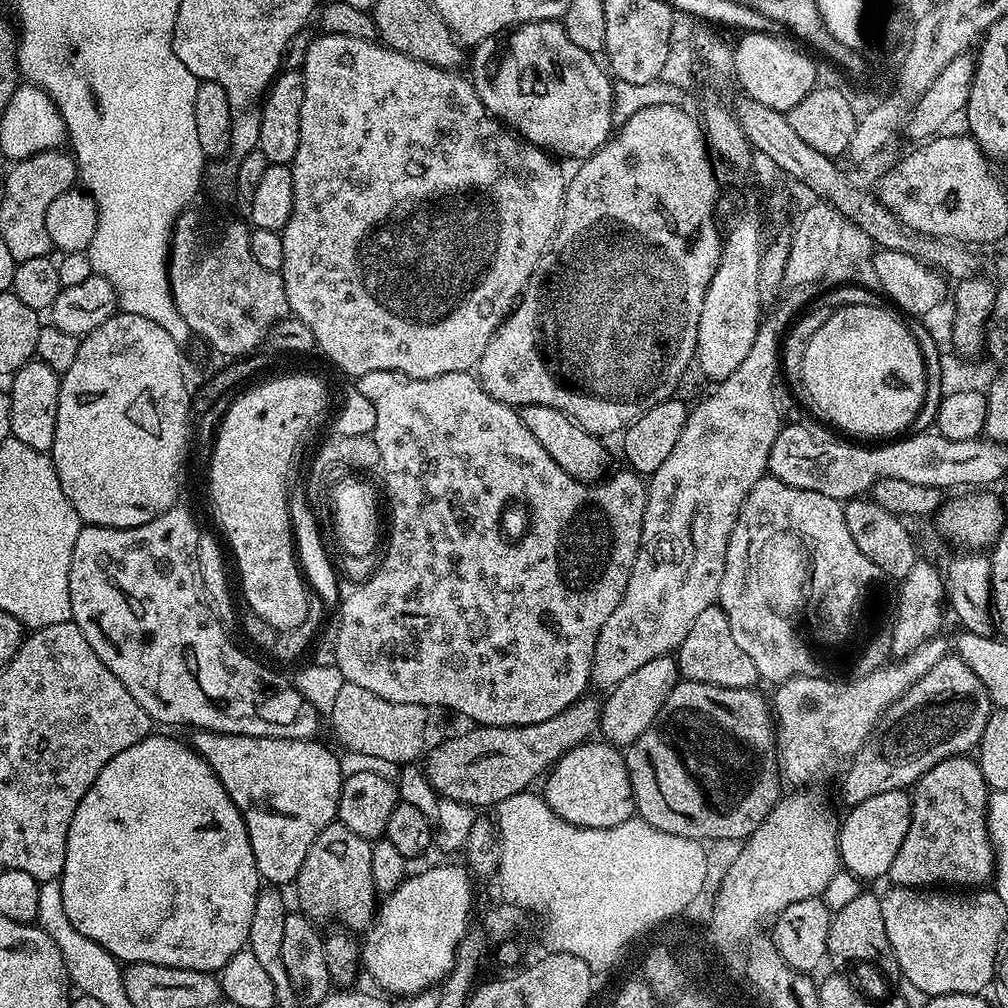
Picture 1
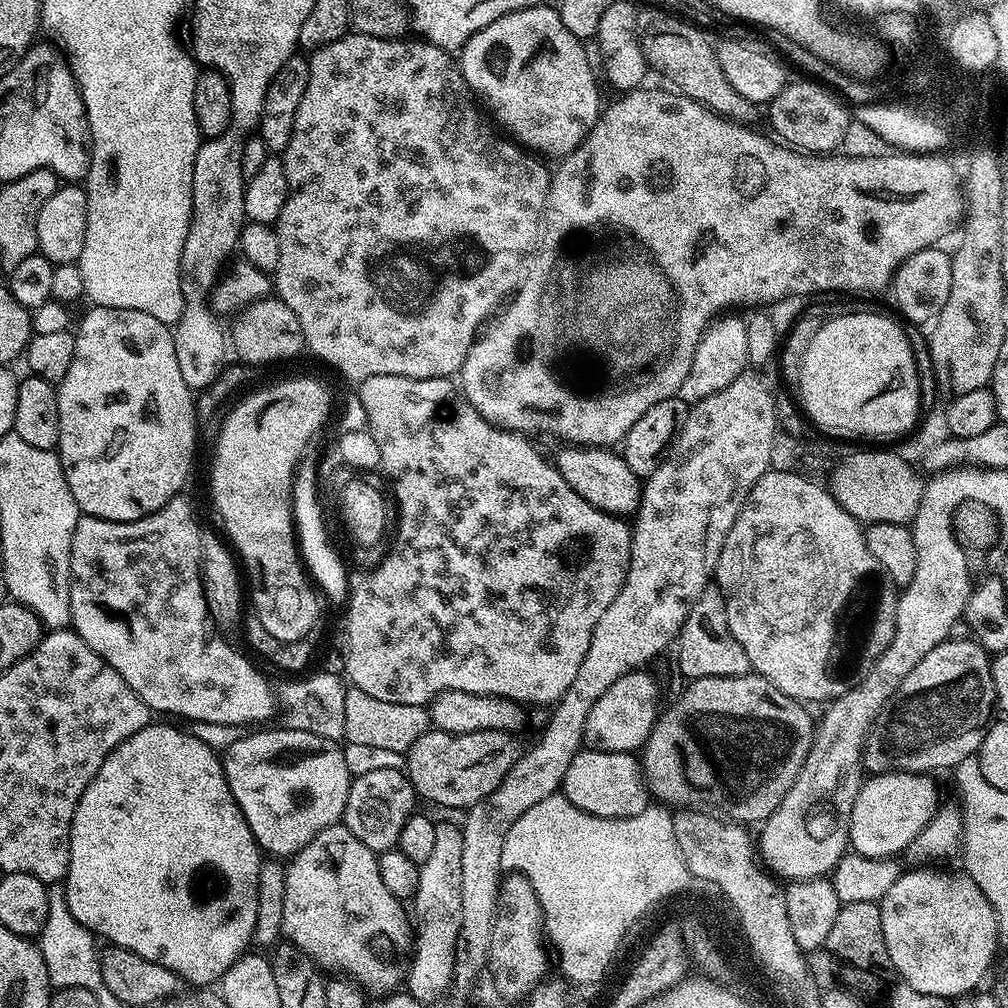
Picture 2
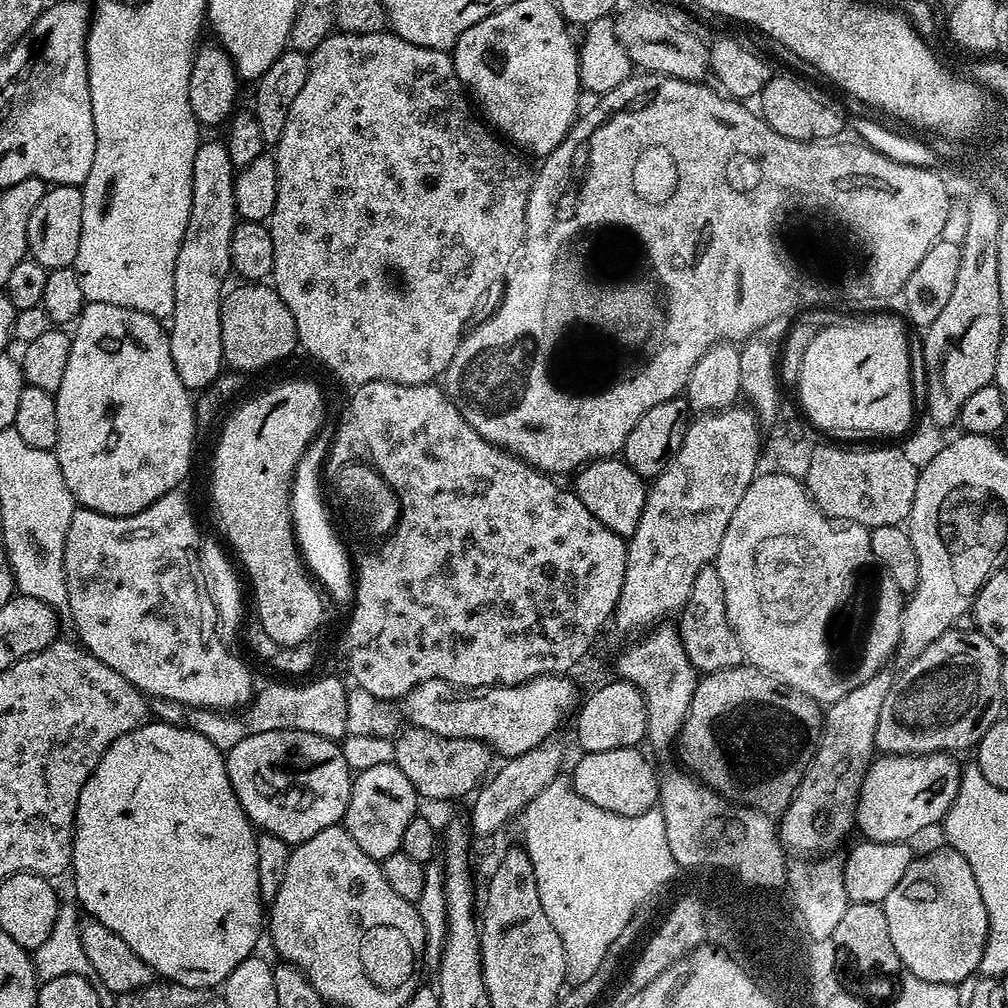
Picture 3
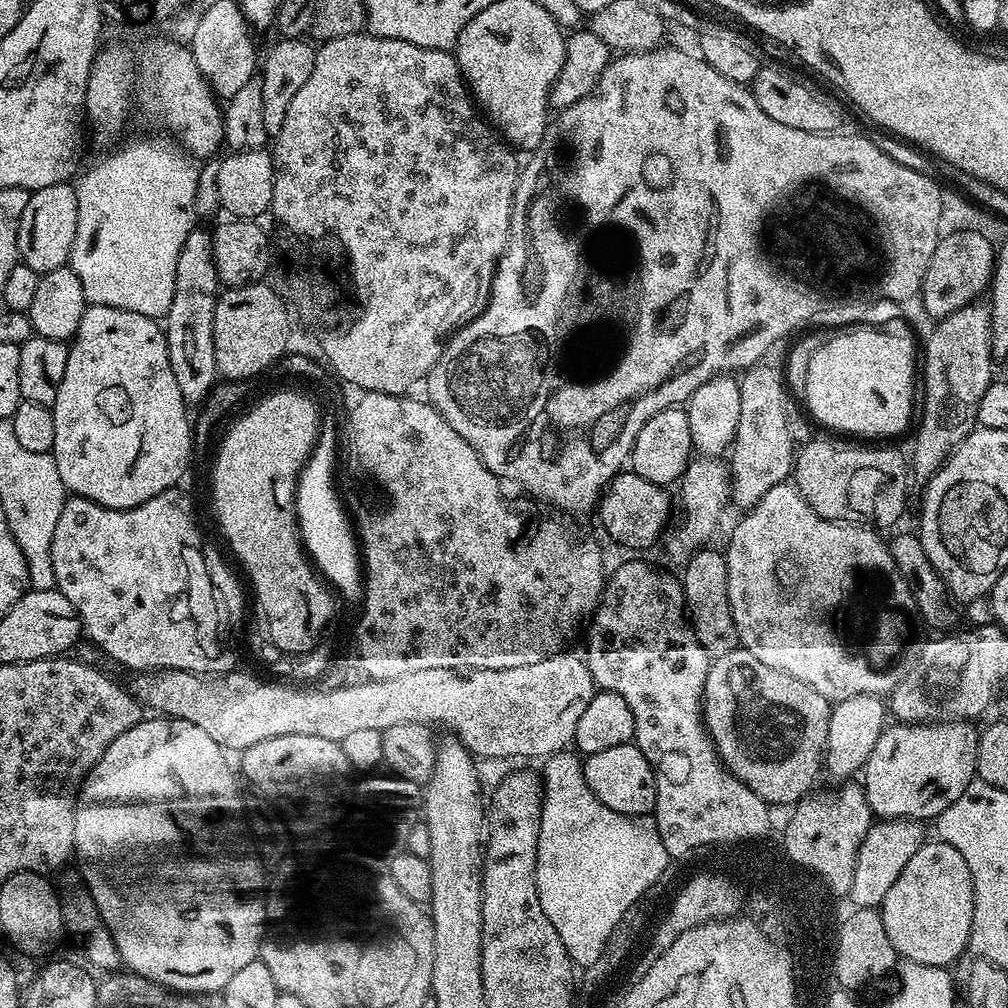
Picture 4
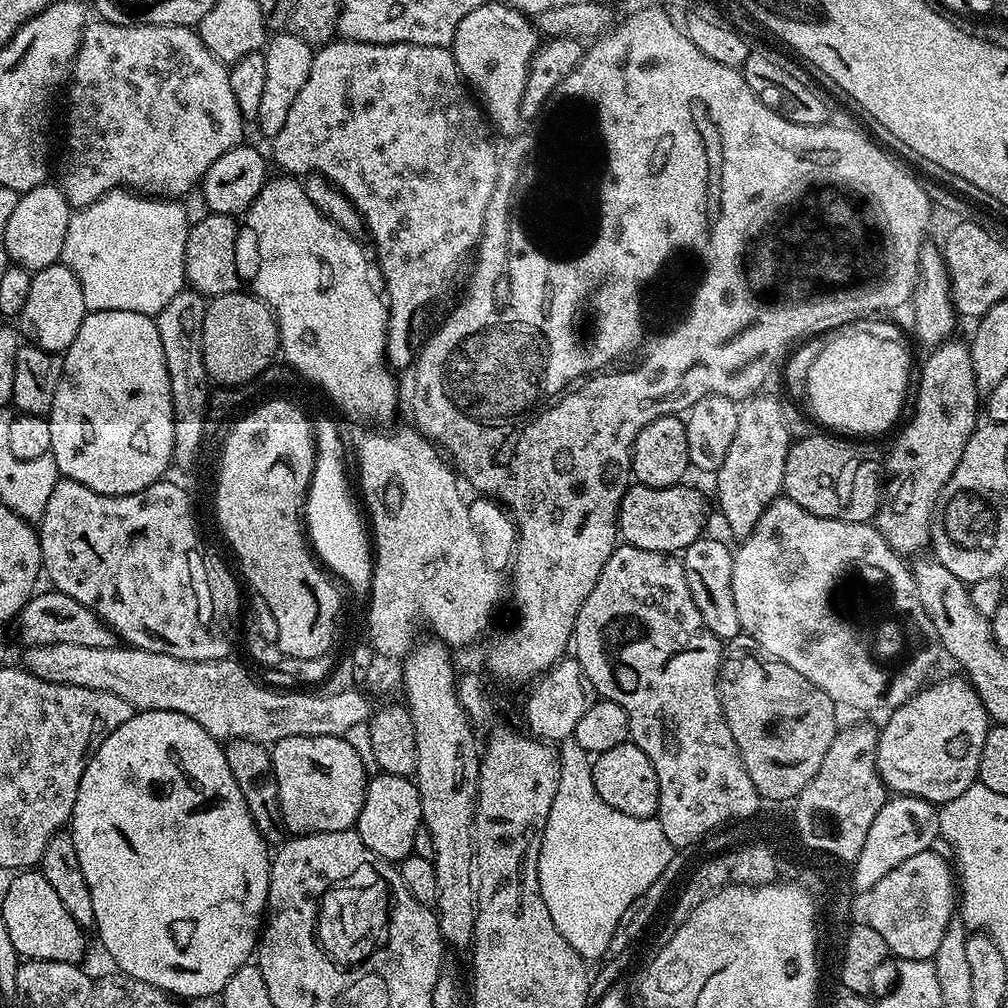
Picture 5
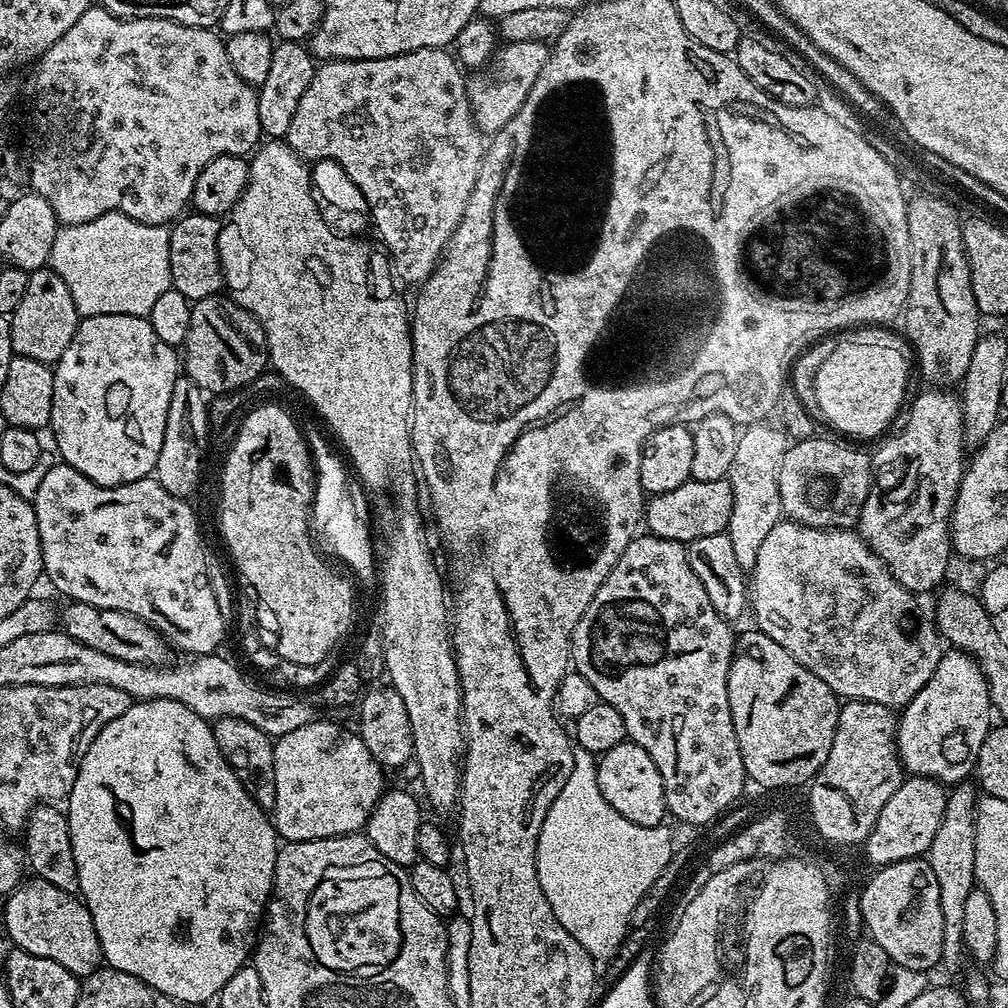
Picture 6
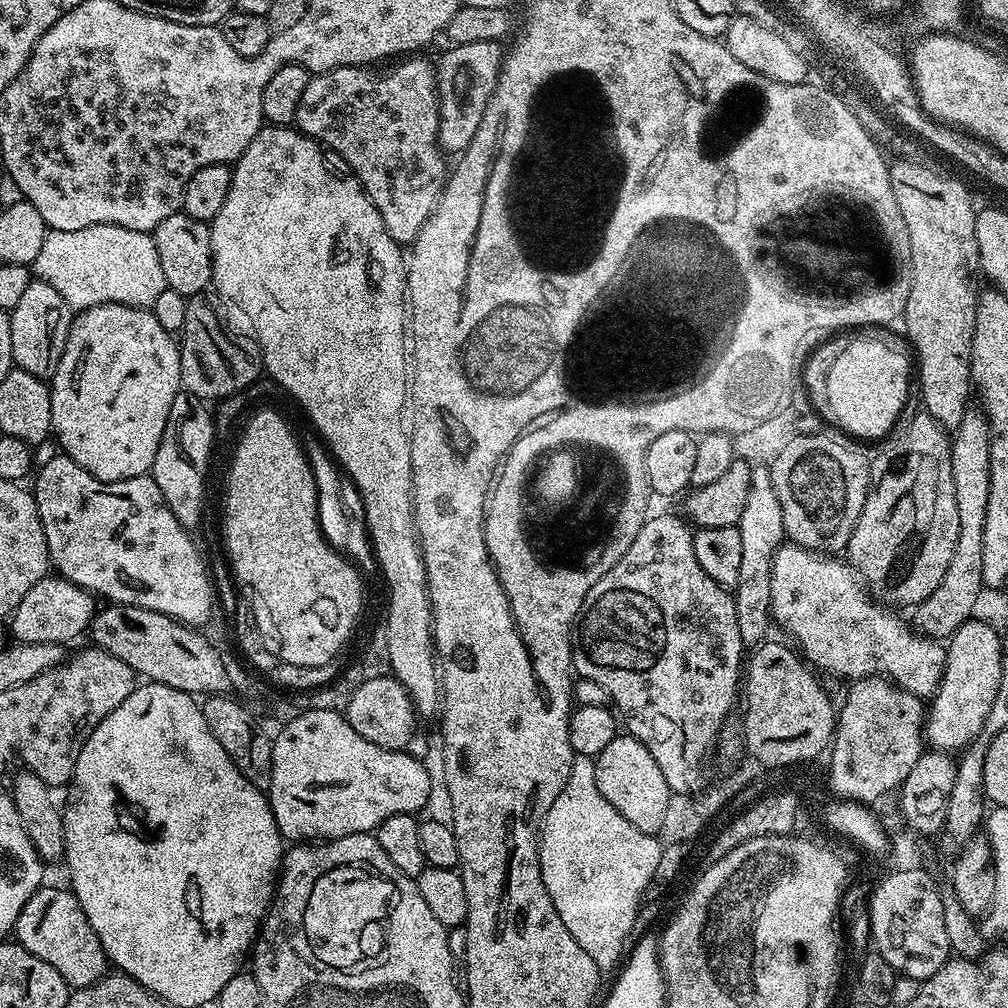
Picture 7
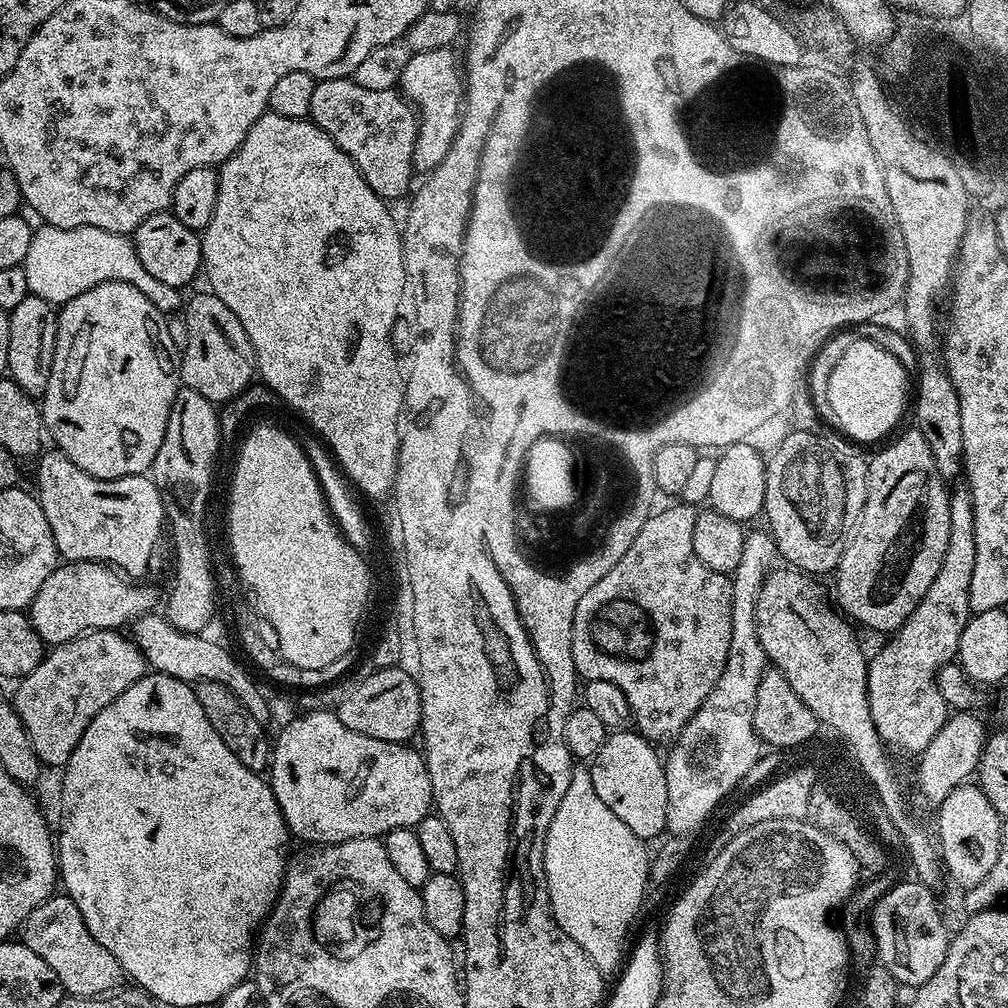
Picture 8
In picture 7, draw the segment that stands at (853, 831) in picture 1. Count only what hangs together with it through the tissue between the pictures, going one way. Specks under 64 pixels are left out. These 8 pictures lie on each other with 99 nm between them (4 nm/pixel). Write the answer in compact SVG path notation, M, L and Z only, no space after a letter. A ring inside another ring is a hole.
M976 619L958 626L946 644L944 677L926 708L924 735L935 751L959 753L978 736L998 692L1002 666L1002 636L999 631Z

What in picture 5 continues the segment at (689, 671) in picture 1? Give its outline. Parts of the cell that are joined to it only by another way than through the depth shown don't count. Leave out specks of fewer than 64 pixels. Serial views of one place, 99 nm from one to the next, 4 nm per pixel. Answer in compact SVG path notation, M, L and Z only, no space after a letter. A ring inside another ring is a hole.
M701 538L682 553L682 563L686 570L686 582L690 586L690 594L694 598L694 606L702 614L702 622L713 634L727 642L741 635L738 622L738 609L734 606L734 590L732 589L732 575L734 574L734 552L727 548L720 540Z

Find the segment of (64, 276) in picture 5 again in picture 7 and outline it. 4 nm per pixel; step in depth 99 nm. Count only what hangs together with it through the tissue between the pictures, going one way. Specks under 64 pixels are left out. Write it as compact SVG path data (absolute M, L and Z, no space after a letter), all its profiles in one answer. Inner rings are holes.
M33 279L26 286L18 306L10 309L10 335L14 349L14 365L26 370L26 374L34 374L34 378L45 382L51 381L58 370L58 362L62 358L62 350L66 350L66 338L70 334L73 311L66 298L54 290L46 282Z

